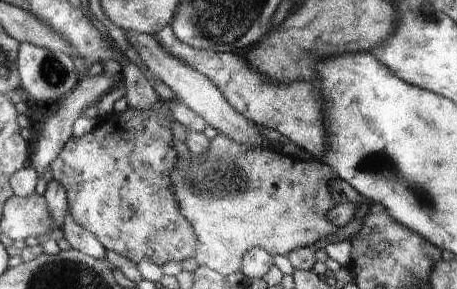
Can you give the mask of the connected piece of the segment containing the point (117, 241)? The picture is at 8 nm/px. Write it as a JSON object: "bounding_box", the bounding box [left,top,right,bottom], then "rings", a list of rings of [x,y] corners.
{"bounding_box":[51,101,198,266],"rings":[[[159,101],[150,110],[128,107],[124,112],[112,113],[82,137],[68,139],[60,154],[51,162],[52,178],[58,180],[68,198],[68,212],[74,222],[92,232],[107,250],[114,250],[138,264],[144,258],[158,266],[166,262],[182,262],[194,258],[198,240],[190,222],[182,216],[175,199],[170,172],[177,160],[172,134],[172,106],[178,102]]]}

